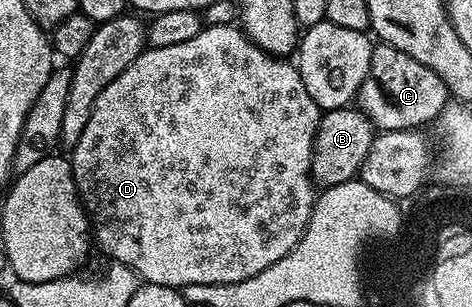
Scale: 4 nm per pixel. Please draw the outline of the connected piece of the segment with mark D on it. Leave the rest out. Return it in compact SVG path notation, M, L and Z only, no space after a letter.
M235 23L201 27L198 38L190 38L190 42L181 42L179 46L145 47L143 54L134 58L134 62L130 62L130 66L126 66L126 70L122 70L122 74L118 74L118 78L114 78L114 82L110 82L110 86L106 86L102 90L102 94L98 94L98 102L94 102L90 122L86 122L86 130L82 130L82 138L78 138L78 142L70 152L72 177L76 183L76 190L80 194L80 203L83 204L84 211L88 213L95 243L96 240L100 243L100 248L109 256L107 258L109 261L130 266L130 270L134 270L141 281L177 290L183 290L186 286L194 286L195 284L242 282L246 278L254 278L254 274L262 274L262 270L266 270L266 266L274 266L274 262L286 258L286 254L290 254L294 250L294 246L298 246L298 242L312 217L312 208L316 204L318 195L317 189L312 183L312 147L314 146L316 131L320 125L321 115L322 110L316 105L314 98L310 98L310 93L306 91L306 82L302 82L302 74L296 68L295 63L291 59L271 56L269 52L263 52L245 34L243 27L237 26Z

